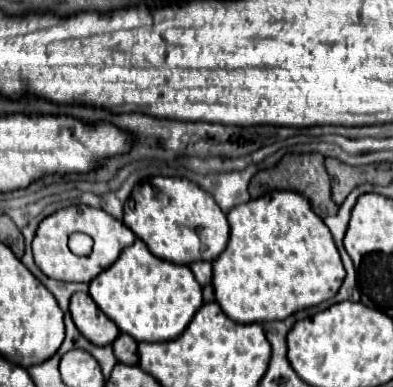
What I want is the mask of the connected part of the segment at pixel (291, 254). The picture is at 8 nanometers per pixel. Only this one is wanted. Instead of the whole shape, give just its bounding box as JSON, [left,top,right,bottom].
[212,191,346,323]

